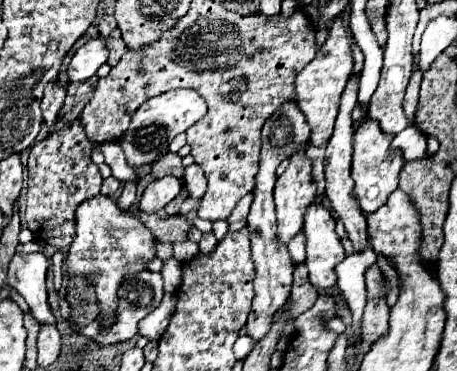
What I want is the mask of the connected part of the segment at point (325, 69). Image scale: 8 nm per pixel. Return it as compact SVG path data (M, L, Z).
M341 16L333 20L333 26L329 28L327 42L317 50L317 56L297 74L295 90L297 90L297 106L305 114L309 126L311 126L311 144L321 146L331 136L335 114L339 112L339 98L347 86L347 78L353 74L353 32L349 24L343 22Z

